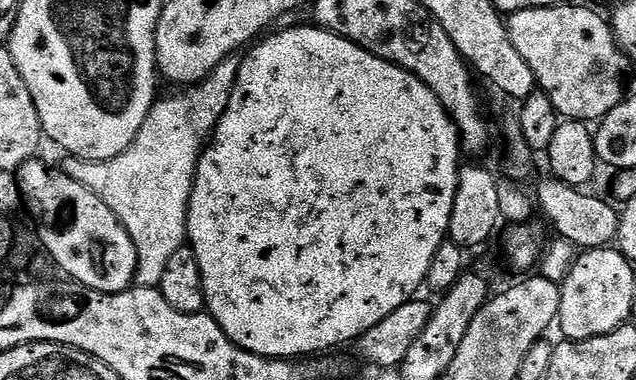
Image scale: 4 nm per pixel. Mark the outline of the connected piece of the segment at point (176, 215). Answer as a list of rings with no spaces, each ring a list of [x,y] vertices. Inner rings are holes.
[[[239,55],[227,56],[202,83],[177,91],[177,96],[161,95],[121,156],[109,160],[83,160],[71,154],[63,157],[63,172],[98,194],[130,234],[138,254],[135,283],[141,288],[159,288],[170,258],[185,247],[196,167],[230,102],[240,62]]]

